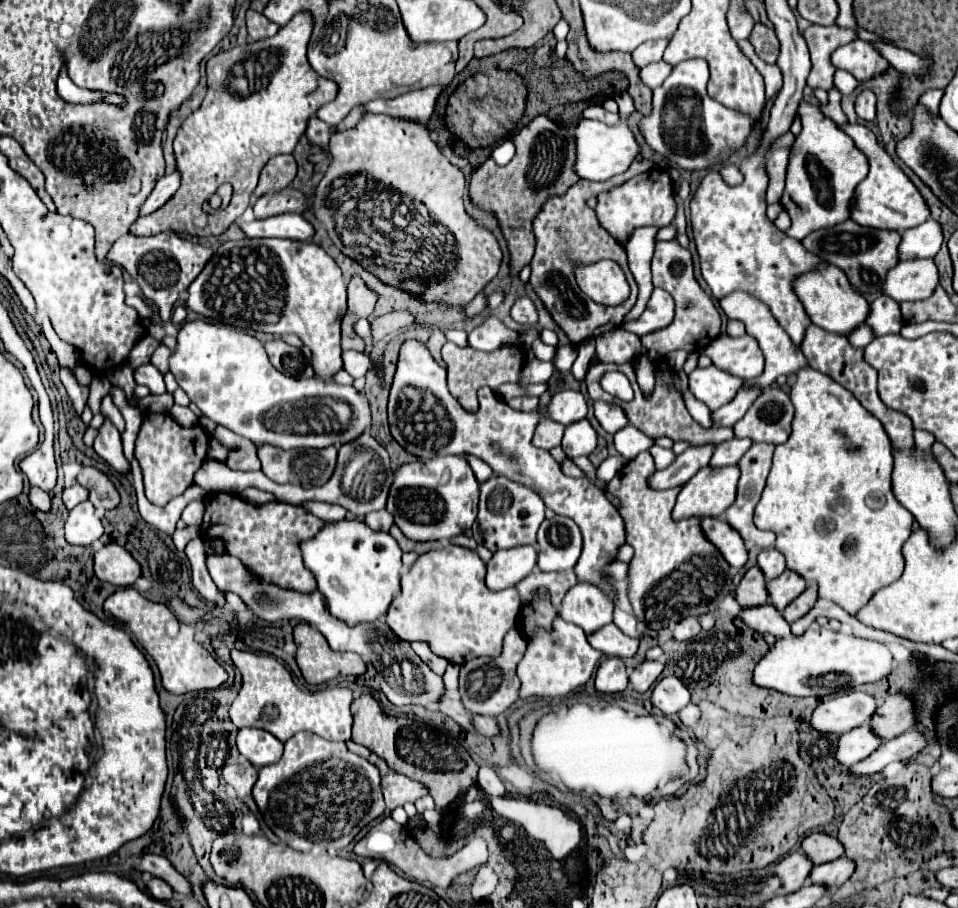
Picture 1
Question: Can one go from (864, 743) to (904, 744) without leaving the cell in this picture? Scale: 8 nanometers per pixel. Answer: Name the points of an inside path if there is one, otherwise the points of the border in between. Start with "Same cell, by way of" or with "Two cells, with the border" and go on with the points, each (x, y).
Two cells, with the border (850, 768), (859, 763), (859, 761), (869, 757), (873, 751), (876, 751), (884, 743), (884, 740)

